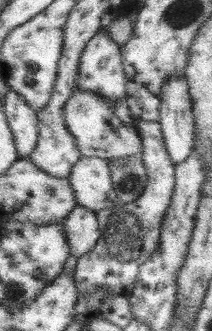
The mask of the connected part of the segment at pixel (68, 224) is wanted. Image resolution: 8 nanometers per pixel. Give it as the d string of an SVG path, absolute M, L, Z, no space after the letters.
M76 204L61 224L70 246L70 255L86 255L101 238L97 214L85 206Z

